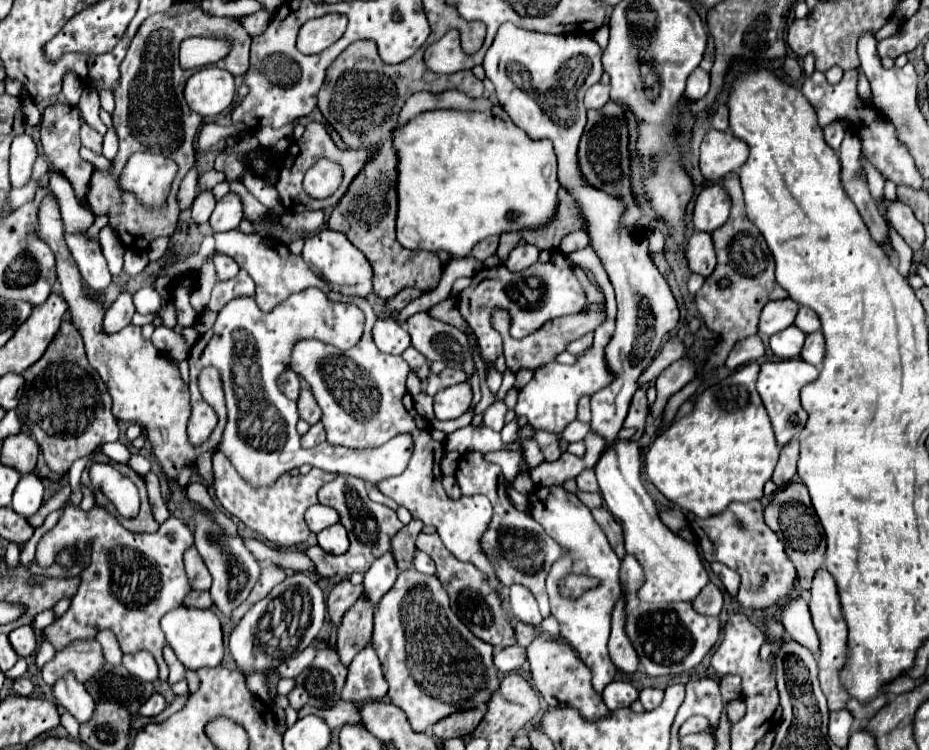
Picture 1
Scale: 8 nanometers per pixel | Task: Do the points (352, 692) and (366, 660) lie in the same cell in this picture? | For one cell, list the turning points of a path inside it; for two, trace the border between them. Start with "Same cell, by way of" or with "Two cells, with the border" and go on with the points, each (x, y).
Same cell, by way of (350, 686), (365, 670)

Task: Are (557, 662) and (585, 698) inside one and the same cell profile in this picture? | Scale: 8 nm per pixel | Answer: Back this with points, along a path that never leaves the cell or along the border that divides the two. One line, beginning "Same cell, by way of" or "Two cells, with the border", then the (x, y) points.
Same cell, by way of (566, 676)

